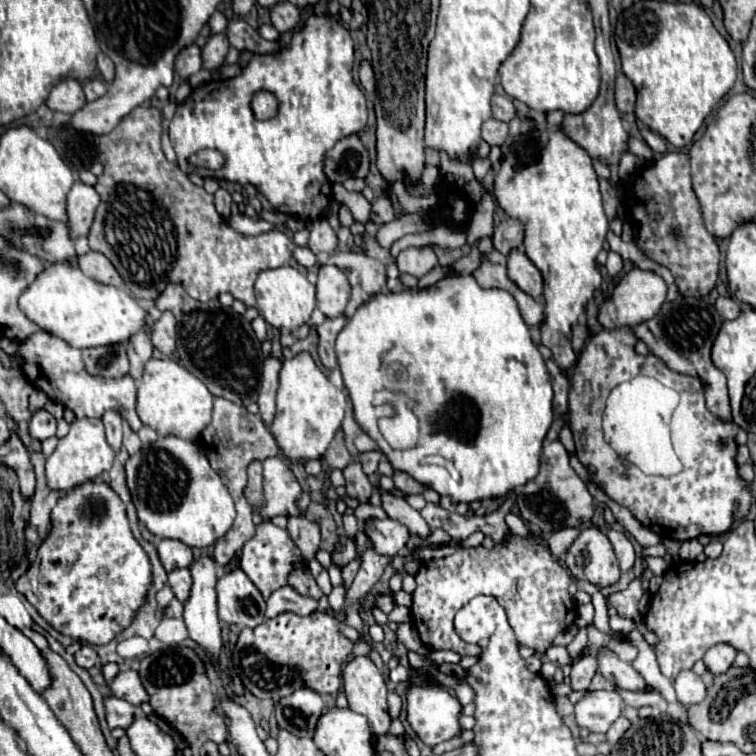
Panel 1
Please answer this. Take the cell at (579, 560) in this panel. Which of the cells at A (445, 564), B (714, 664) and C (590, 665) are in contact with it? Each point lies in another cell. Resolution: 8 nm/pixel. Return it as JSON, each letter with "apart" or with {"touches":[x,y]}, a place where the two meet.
{"A":{"touches":[567,570]},"B":"apart","C":"apart"}

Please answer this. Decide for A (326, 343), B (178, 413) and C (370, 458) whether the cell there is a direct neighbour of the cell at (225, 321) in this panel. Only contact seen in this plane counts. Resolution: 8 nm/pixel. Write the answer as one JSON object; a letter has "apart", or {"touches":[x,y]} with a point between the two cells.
{"A":"apart","B":{"touches":[195,375]},"C":"apart"}

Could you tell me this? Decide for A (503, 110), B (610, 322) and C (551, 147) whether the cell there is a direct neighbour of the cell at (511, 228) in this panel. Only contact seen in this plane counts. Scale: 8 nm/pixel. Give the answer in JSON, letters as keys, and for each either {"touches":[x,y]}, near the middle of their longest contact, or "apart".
{"A":"apart","B":"apart","C":{"touches":[522,224]}}

